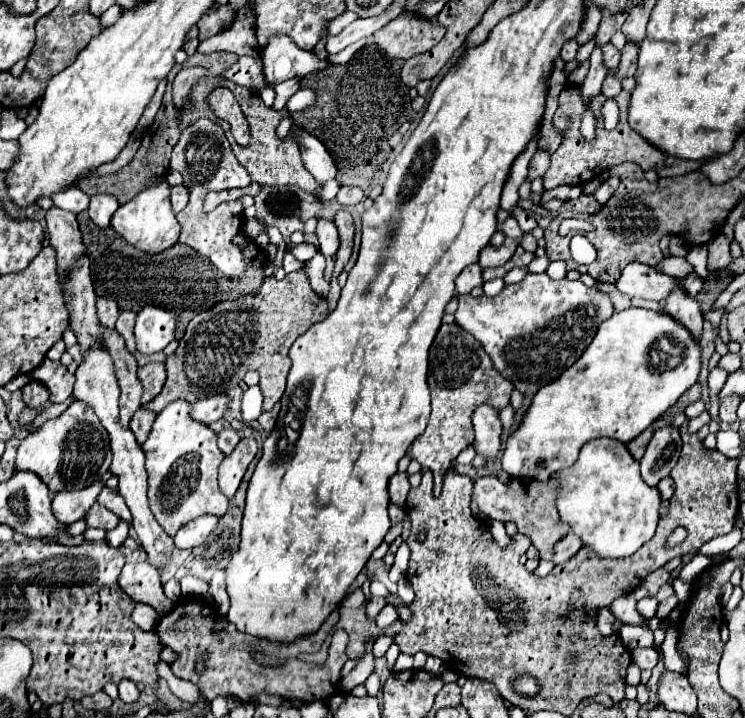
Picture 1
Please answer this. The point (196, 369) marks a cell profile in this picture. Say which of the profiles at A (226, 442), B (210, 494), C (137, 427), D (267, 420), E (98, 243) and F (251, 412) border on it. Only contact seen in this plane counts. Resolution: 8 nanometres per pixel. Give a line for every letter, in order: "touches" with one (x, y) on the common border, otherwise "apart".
A: apart
B: touches (174, 401)
C: touches (148, 410)
D: touches (271, 408)
E: touches (202, 311)
F: touches (262, 397)

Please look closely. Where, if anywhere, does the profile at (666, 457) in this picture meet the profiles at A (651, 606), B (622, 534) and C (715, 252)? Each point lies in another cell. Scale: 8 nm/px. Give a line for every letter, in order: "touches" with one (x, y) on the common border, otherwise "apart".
A: apart
B: touches (643, 479)
C: apart

